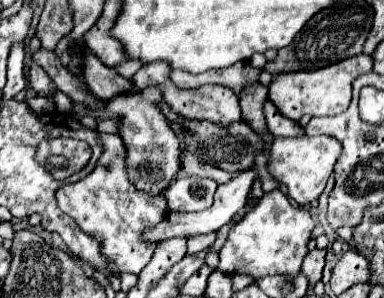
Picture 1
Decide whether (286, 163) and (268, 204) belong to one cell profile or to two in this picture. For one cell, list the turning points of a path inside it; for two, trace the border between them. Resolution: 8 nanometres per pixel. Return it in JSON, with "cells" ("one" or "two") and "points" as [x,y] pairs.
{"cells":"two","points":[[281,187],[283,187],[286,194],[290,197],[290,200],[292,200],[292,202],[294,202],[296,206],[309,207]]}

